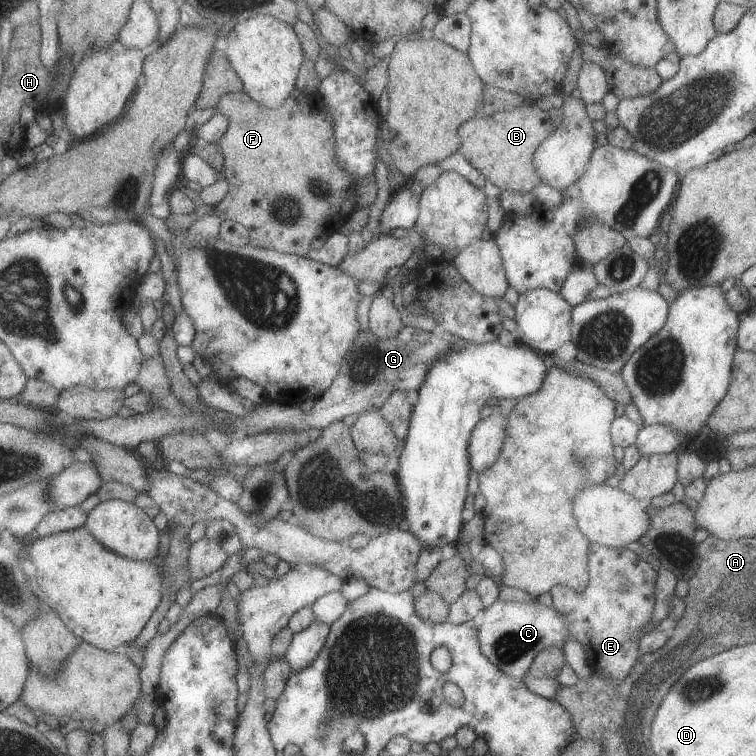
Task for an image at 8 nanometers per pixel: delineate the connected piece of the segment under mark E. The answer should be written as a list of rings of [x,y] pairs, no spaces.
[[[589,544],[588,548],[589,552],[586,554],[587,588],[581,594],[575,594],[573,590],[565,586],[555,586],[550,592],[552,607],[563,616],[572,639],[581,644],[585,651],[586,663],[591,670],[599,673],[608,683],[617,684],[629,675],[639,656],[638,641],[640,636],[645,634],[641,632],[641,629],[650,622],[654,610],[656,572],[645,560],[623,547],[611,549]]]

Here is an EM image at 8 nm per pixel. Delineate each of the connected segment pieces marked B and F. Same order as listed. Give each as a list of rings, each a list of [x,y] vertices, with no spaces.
[[[534,104],[522,105],[463,122],[456,133],[460,141],[457,151],[470,166],[501,191],[533,192],[541,179],[532,164],[532,155],[553,130],[552,121],[545,111]]]
[[[293,90],[290,98],[277,109],[263,107],[246,92],[228,93],[215,107],[230,123],[221,144],[226,159],[229,194],[217,204],[215,213],[223,220],[242,223],[250,233],[250,244],[281,253],[307,257],[315,238],[327,239],[340,232],[357,210],[358,186],[343,171],[336,158],[336,136],[332,115],[317,95]]]

